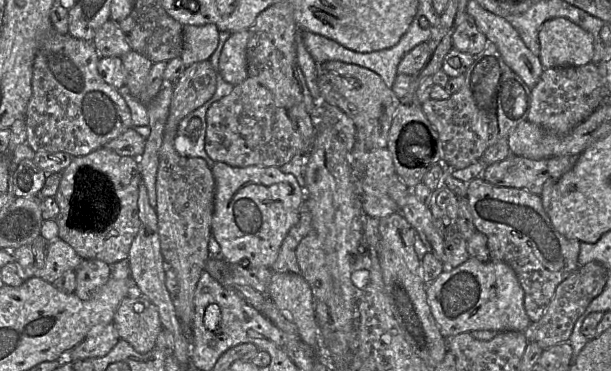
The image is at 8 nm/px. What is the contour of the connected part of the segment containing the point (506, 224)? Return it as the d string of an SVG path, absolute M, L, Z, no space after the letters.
M482 178L467 184L467 199L476 231L487 236L490 260L508 264L524 291L524 308L531 322L545 313L557 286L580 266L578 240L567 239L552 225L541 197L525 189L496 187Z

